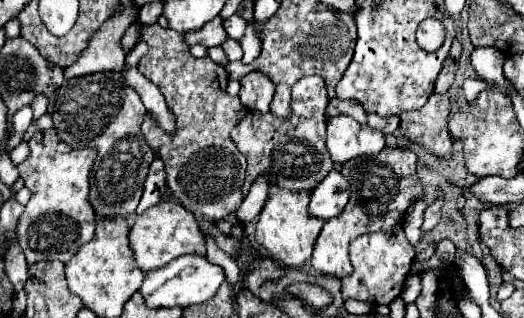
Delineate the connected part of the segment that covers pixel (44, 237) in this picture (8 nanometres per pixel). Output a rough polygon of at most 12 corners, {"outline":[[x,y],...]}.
{"outline":[[35,132],[19,176],[29,264],[69,262],[93,238],[97,152]]}

